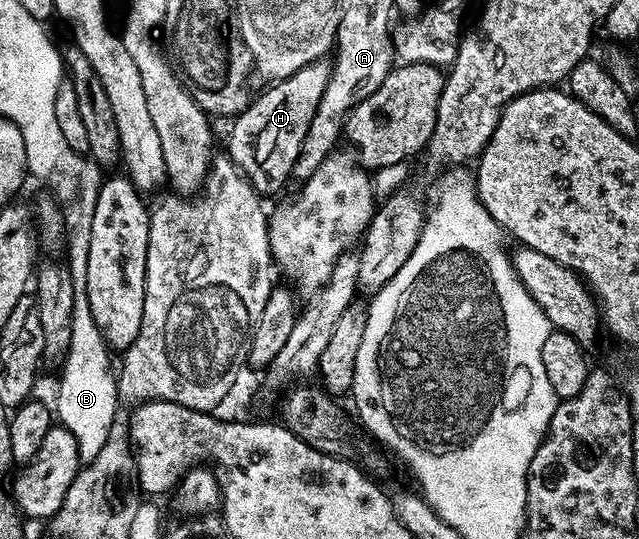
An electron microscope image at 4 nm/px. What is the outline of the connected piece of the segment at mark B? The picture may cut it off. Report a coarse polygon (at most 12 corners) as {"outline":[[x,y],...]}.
{"outline":[[74,288],[55,416],[82,461],[103,450],[119,401],[111,348]]}

